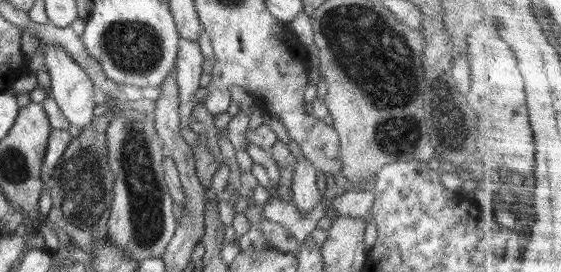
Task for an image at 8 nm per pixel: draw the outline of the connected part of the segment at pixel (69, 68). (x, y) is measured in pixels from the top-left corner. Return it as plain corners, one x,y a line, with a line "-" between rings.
47,44
45,47
45,69
51,76
50,96
59,105
63,116
77,128
87,128
93,122
95,116
94,108
99,101
99,94
96,92
91,79
73,58
65,54
65,50
57,44

